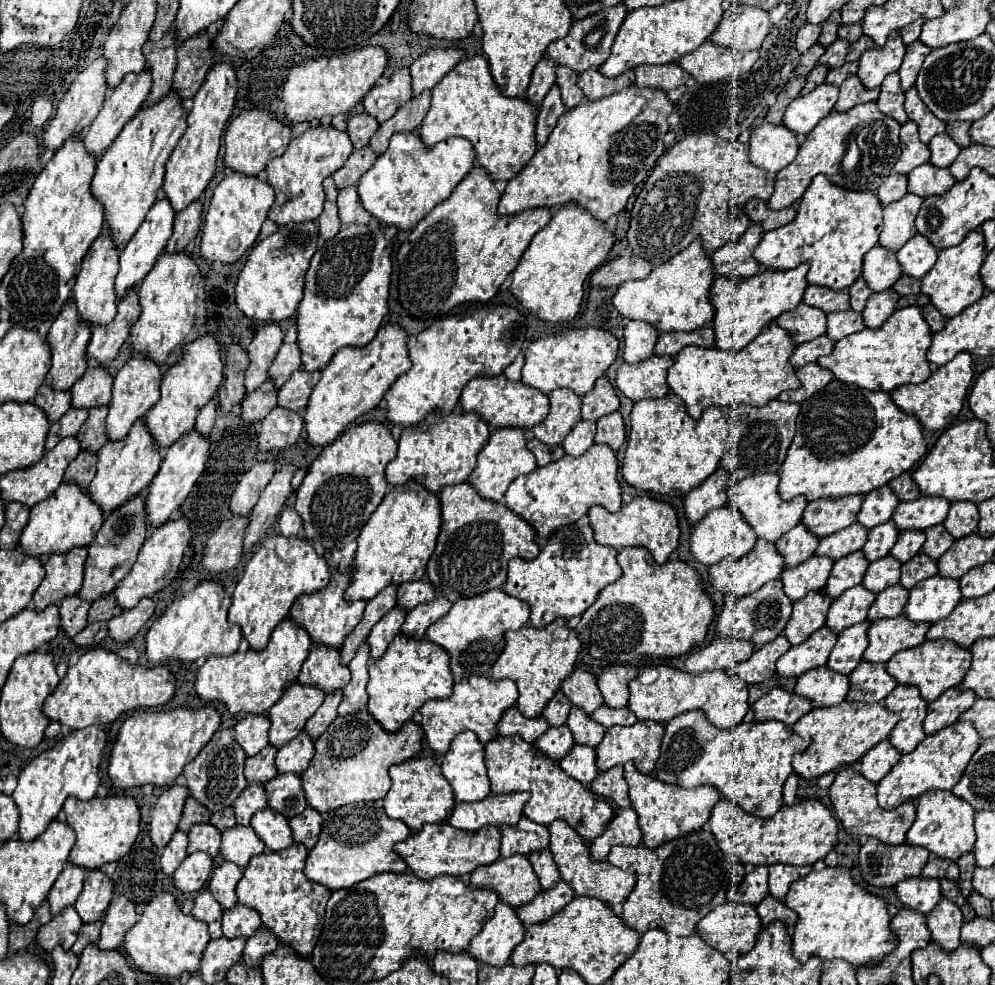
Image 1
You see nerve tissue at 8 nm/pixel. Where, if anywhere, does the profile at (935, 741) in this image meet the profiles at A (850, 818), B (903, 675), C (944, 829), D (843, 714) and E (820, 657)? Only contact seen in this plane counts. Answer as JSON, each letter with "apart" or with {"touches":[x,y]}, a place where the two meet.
{"A":{"touches":[893,807]},"B":"apart","C":{"touches":[932,790]},"D":"apart","E":"apart"}

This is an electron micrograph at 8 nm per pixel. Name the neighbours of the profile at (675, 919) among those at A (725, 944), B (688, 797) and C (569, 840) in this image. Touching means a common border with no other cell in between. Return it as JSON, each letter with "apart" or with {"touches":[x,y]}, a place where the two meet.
{"A":{"touches":[706,915]},"B":{"touches":[669,841]},"C":{"touches":[624,870]}}

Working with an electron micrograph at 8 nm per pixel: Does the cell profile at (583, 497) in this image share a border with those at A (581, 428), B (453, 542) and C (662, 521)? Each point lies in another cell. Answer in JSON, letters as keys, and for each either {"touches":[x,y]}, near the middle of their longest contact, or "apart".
{"A":{"touches":[580,454]},"B":{"touches":[523,519]},"C":{"touches":[605,508]}}

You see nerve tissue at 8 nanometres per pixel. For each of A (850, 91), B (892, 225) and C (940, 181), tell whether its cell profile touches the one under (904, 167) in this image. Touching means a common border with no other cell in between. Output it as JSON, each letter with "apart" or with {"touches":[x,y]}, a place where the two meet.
{"A":"apart","B":"apart","C":{"touches":[917,167]}}

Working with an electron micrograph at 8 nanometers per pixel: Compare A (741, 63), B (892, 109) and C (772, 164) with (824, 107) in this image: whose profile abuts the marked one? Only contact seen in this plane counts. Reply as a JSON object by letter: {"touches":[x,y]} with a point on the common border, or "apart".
{"A":"apart","B":"apart","C":{"touches":[790,130]}}

